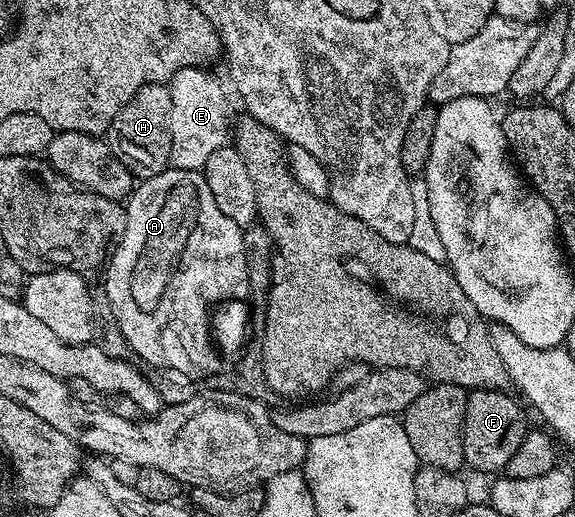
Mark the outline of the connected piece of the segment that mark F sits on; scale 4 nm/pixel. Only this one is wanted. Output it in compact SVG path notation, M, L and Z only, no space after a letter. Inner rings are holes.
M476 389L469 394L464 414L464 461L469 468L503 472L510 457L514 457L518 450L518 445L522 445L530 423L524 420L525 408L521 400L515 394L508 393L504 389Z

